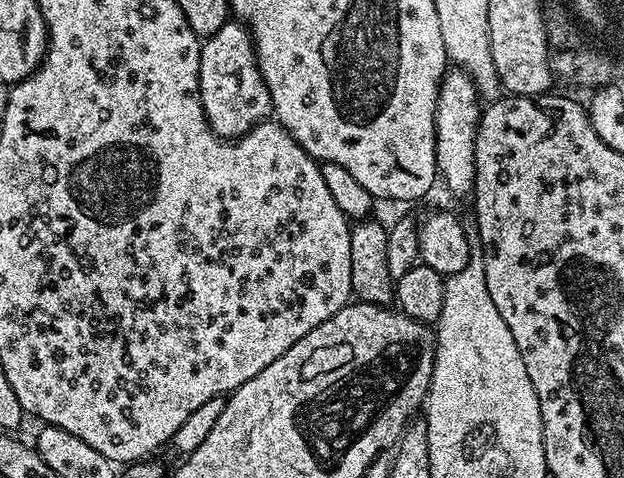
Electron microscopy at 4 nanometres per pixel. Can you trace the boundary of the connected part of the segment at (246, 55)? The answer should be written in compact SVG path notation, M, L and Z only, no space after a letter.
M224 23L218 33L201 42L199 97L208 124L221 139L239 139L272 115L270 89L266 89L266 81L256 65L256 48L243 23Z

